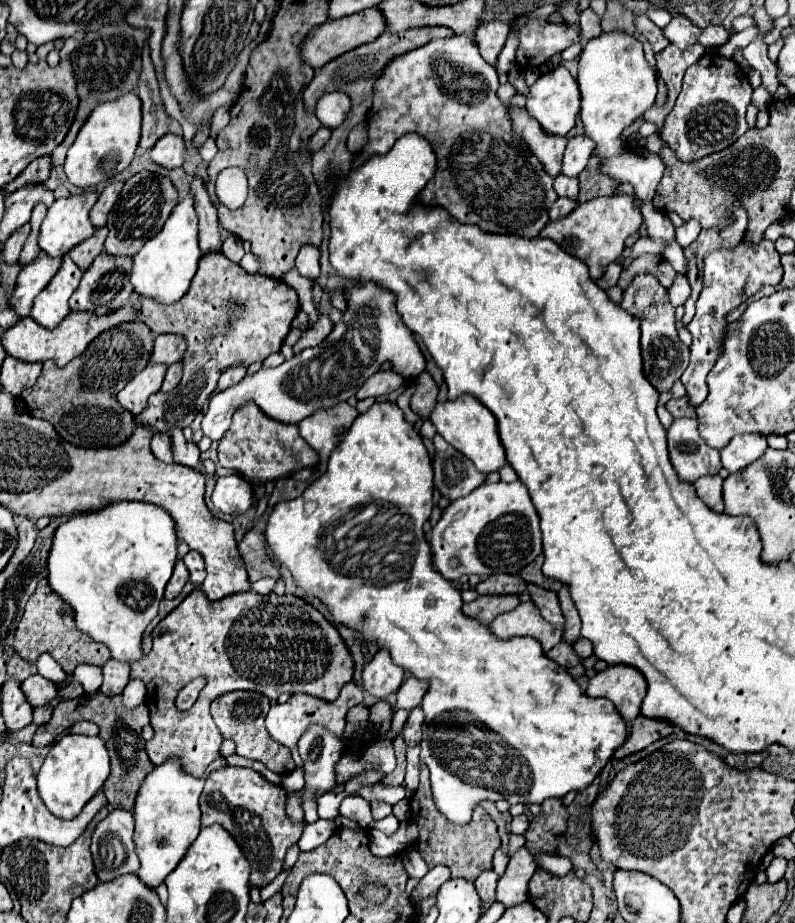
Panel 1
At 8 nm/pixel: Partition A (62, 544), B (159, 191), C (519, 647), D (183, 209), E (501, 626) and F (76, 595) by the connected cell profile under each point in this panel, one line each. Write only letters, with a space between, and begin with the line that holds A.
A F
B
C
D
E

